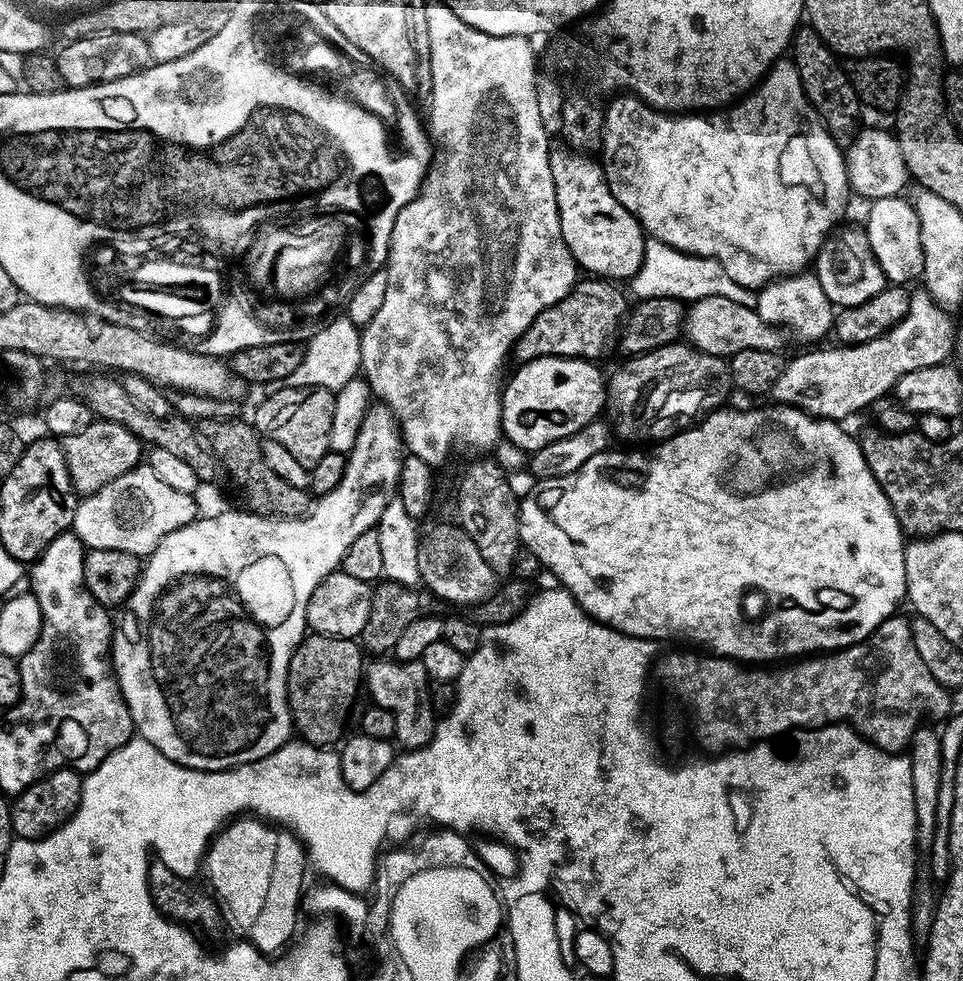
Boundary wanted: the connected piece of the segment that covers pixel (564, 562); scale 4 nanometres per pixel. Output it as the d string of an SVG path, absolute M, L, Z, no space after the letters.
M772 402L772 403L769 403L769 405L770 405L770 406L769 406L769 408L744 408L744 409L742 409L742 410L741 410L741 412L739 412L739 410L738 410L738 409L736 409L736 408L728 408L728 407L729 407L729 406L721 406L721 407L719 407L719 408L717 408L717 409L716 409L716 411L715 411L715 412L710 412L710 413L708 413L708 415L707 415L707 416L705 416L705 417L704 417L704 419L703 419L703 420L701 420L701 421L699 421L699 423L697 423L697 424L696 424L696 425L695 425L695 426L693 426L693 427L691 427L691 428L685 428L685 429L683 429L683 430L681 430L681 431L679 431L679 432L677 432L677 433L676 433L676 435L675 435L675 436L671 436L671 438L669 438L669 439L668 439L668 440L662 440L662 441L659 441L659 443L657 443L657 444L656 444L656 445L655 445L655 447L653 447L653 448L656 448L656 449L654 449L654 450L653 450L653 452L640 452L640 451L644 451L644 450L628 450L628 451L632 451L632 452L614 452L614 450L607 450L607 451L605 451L605 452L602 452L602 453L598 453L598 454L595 454L595 455L594 455L594 456L593 456L593 457L592 457L592 458L590 458L590 460L589 460L589 461L588 461L588 462L586 462L586 463L585 463L585 464L584 464L584 465L582 465L582 466L579 466L579 467L578 467L578 470L574 470L574 472L573 472L573 473L572 473L572 474L566 474L566 476L565 476L565 477L554 477L554 478L553 478L553 479L552 479L552 480L545 480L545 481L543 481L543 483L541 483L541 484L540 484L540 485L539 485L539 487L540 487L540 489L538 489L538 490L537 490L537 492L536 492L536 493L534 493L534 494L533 494L533 496L528 496L528 497L526 497L526 498L525 498L525 497L523 497L523 499L521 499L521 500L520 500L520 542L521 542L521 545L523 545L523 547L524 547L524 548L525 548L525 549L528 549L528 550L529 550L529 551L531 551L531 552L532 552L532 553L534 553L534 555L536 555L536 556L537 556L537 557L538 557L538 558L539 558L539 559L540 559L540 563L541 563L541 564L542 564L542 565L543 565L543 567L544 567L544 568L545 568L545 569L547 569L547 571L548 571L548 572L549 572L549 570L550 570L550 571L552 571L552 572L553 572L553 574L554 574L554 575L556 575L556 576L557 576L557 578L558 578L558 579L560 579L560 580L557 580L557 581L558 581L558 584L559 584L559 587L562 587L562 588L565 588L565 590L567 590L567 591L568 591L568 592L569 592L569 594L571 594L571 596L573 596L573 598L574 598L574 599L576 599L576 600L577 600L577 602L578 602L578 603L580 603L580 605L581 605L581 606L582 606L582 610L583 610L583 611L584 611L584 613L586 613L586 614L587 614L587 615L588 615L588 616L593 616L593 618L595 618L595 620L598 620L598 621L600 621L600 623L601 623L601 624L606 624L606 625L608 625L608 627L609 627L609 628L617 628L617 630L618 630L618 631L619 631L619 632L625 632L625 633L626 633L626 635L628 635L628 636L637 636L637 637L638 637L638 638L642 638L642 639L643 639L643 640L650 640L650 641L653 641L653 642L661 642L661 641L660 641L660 640L689 640L689 642L690 642L690 643L692 643L692 644L689 644L689 645L692 645L692 646L699 646L699 647L700 647L700 648L701 648L701 649L704 649L704 650L711 650L711 651L712 651L712 652L713 652L713 653L715 653L715 655L717 655L717 656L719 656L719 657L721 657L721 658L731 658L731 659L732 659L732 660L733 660L733 661L736 661L736 662L748 662L748 661L744 661L744 660L780 660L780 659L782 659L782 658L783 658L783 656L796 656L796 657L792 657L792 658L800 658L800 657L803 657L803 656L804 656L804 655L805 655L805 654L820 654L820 653L823 653L823 652L824 652L824 651L825 651L825 650L839 650L839 649L841 649L841 648L849 648L849 646L851 646L851 645L852 645L852 644L859 644L859 643L860 643L860 641L862 641L862 640L867 640L867 638L868 638L868 635L869 635L869 634L871 634L871 633L872 633L872 631L873 631L873 630L875 630L875 629L876 629L876 628L877 628L877 626L879 626L879 624L881 624L881 623L882 623L882 621L883 621L883 620L887 620L887 619L888 619L888 617L889 617L889 616L891 616L891 615L893 615L893 613L895 613L895 612L896 612L896 611L897 611L897 609L899 609L899 608L896 608L896 607L898 607L898 606L899 606L899 604L900 604L900 600L901 600L901 604L902 604L902 601L903 601L903 600L904 600L904 599L905 599L905 596L906 596L906 566L905 566L905 565L904 565L904 545L905 545L905 543L906 543L906 536L905 536L905 533L903 533L903 532L901 532L901 531L900 531L900 523L898 523L898 522L897 522L897 521L896 521L896 515L895 515L895 514L894 514L894 510L893 510L893 509L892 509L892 503L891 503L891 502L889 502L889 501L888 501L888 499L887 499L887 498L886 498L886 494L885 494L885 493L884 493L884 491L883 491L883 490L882 490L882 486L878 486L878 482L877 482L877 481L876 481L876 479L875 479L875 478L874 478L874 474L873 474L873 473L872 473L872 471L871 471L871 470L870 470L870 466L869 466L869 465L868 465L868 463L867 463L867 462L866 462L866 458L865 458L865 457L864 457L864 455L863 455L863 454L862 454L862 450L861 450L861 449L860 449L860 441L859 441L859 439L857 439L857 437L856 437L856 436L855 436L855 435L854 435L854 436L853 436L853 437L852 437L852 436L851 436L851 434L850 434L850 433L848 433L848 432L847 432L847 430L846 430L846 429L844 429L844 426L841 426L841 425L840 425L840 424L839 424L839 423L837 423L837 421L835 421L835 420L822 420L822 419L820 419L820 417L819 417L819 416L811 416L811 414L809 414L809 413L808 413L808 412L803 412L803 410L802 410L802 409L800 409L800 408L794 408L794 407L792 407L792 405L790 405L790 404L777 404L777 403L775 403L775 402Z

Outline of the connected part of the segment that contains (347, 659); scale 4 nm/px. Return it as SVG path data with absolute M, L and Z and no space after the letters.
M305 635L292 653L288 667L288 708L292 711L292 722L299 739L310 744L332 746L336 739L339 741L345 735L344 719L356 700L356 691L362 688L365 668L365 653L355 639Z

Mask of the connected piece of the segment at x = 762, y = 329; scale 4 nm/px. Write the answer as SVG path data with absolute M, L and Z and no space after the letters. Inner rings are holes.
M711 296L710 298L693 300L687 305L684 314L683 335L686 337L687 343L697 348L700 352L731 358L731 356L738 354L742 350L770 350L771 352L780 352L783 349L785 333L777 328L776 325L766 323L757 314L755 308L747 308L738 302L730 302L730 298Z

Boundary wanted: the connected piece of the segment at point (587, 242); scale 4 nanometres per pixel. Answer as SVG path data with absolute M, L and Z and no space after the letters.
M553 147L549 151L550 174L554 174L554 194L558 202L558 218L562 226L562 238L570 250L572 259L576 261L585 273L596 278L603 278L613 282L628 282L638 274L638 270L644 261L644 246L646 233L639 220L614 198L610 190L608 180L604 177L604 169L599 163L596 164L591 155L577 154L567 147Z

